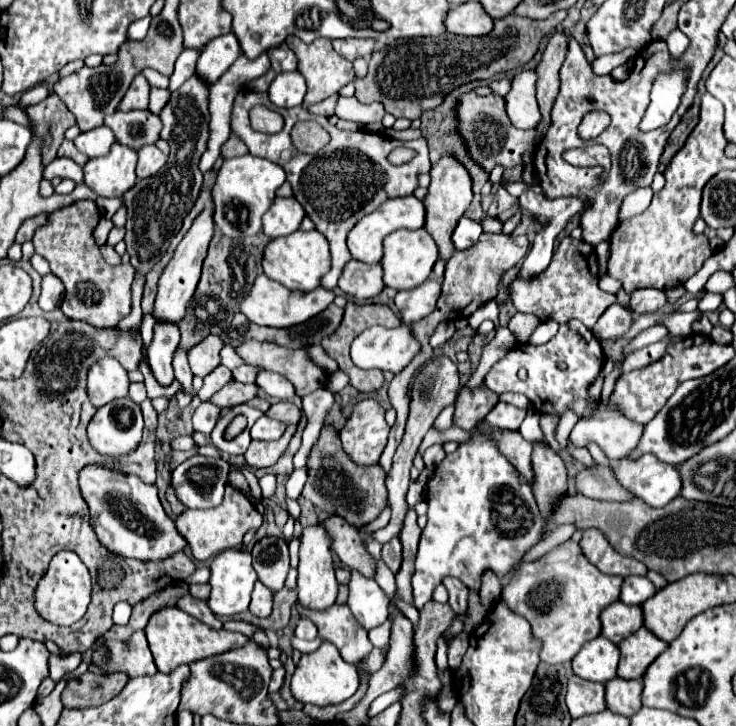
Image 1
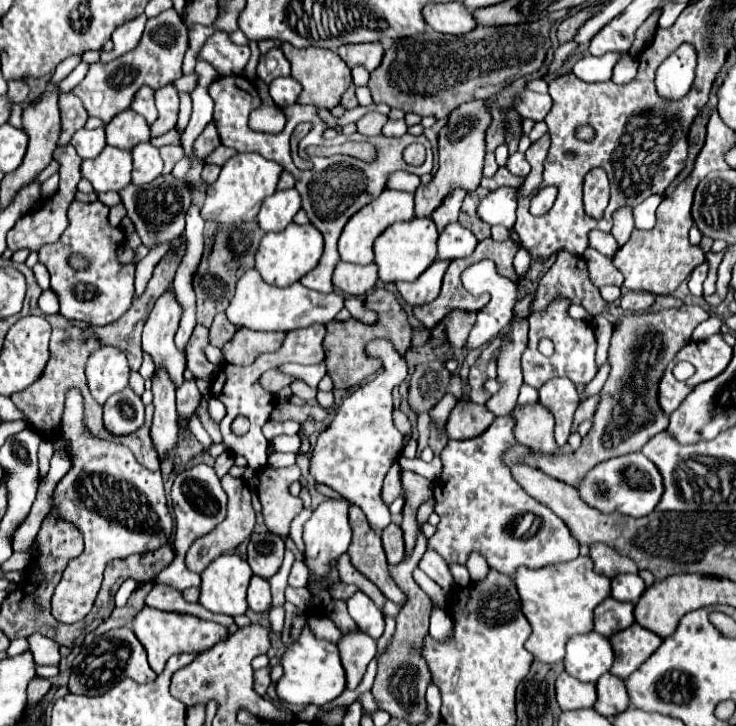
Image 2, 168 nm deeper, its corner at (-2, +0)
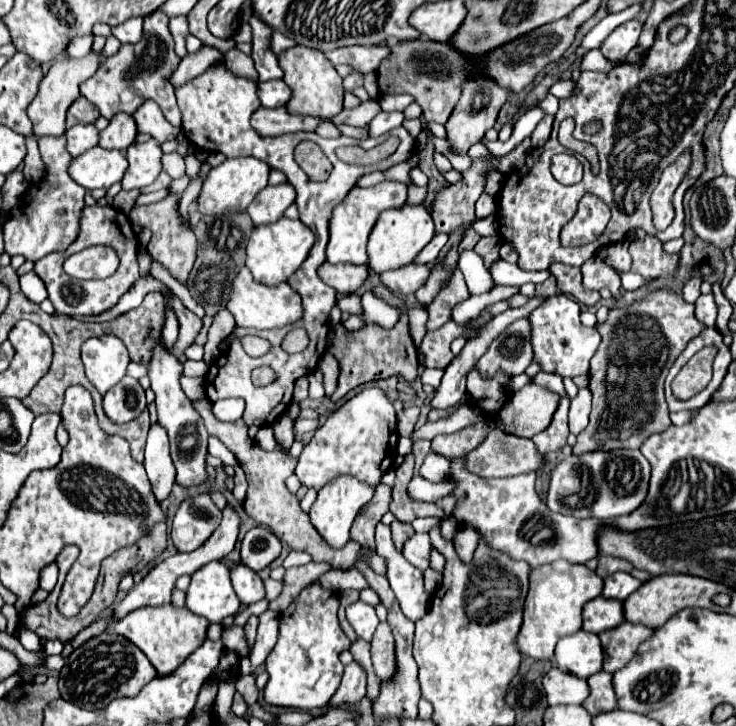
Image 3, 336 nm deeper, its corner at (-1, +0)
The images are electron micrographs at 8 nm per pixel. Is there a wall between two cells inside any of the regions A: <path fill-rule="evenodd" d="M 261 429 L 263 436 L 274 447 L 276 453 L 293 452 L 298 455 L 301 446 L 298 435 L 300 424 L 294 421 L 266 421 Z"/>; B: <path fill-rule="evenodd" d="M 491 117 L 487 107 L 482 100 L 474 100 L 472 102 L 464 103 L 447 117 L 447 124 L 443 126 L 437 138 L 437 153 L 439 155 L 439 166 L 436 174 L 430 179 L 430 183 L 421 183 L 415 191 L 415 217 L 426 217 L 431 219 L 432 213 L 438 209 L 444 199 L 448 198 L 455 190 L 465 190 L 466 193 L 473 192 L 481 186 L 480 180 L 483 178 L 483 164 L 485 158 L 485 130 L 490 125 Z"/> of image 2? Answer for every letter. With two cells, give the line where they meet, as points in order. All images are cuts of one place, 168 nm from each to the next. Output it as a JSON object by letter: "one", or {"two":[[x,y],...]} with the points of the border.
{"A":{"two":[[297,434],[280,434],[269,441]]},"B":"one"}

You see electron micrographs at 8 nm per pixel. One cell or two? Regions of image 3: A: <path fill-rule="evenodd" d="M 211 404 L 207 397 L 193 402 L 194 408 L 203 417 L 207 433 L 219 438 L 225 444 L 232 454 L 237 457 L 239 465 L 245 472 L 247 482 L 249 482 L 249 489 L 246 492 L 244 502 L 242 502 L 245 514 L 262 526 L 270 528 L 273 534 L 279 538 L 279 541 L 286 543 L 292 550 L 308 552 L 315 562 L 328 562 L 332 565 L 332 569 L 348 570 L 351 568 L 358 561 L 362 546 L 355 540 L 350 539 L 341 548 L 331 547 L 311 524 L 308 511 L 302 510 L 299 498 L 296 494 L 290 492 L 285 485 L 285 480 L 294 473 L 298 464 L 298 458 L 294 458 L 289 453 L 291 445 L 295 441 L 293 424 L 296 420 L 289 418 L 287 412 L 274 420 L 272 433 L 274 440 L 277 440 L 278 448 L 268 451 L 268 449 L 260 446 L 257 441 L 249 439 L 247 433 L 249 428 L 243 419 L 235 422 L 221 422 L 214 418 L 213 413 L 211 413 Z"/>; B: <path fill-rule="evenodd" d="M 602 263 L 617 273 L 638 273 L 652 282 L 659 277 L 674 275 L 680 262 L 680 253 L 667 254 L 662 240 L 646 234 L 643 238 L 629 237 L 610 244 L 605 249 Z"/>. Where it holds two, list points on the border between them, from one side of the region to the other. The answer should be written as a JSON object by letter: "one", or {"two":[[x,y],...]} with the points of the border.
{"A":"one","B":{"two":[[629,238],[627,250],[631,258],[631,271]]}}

